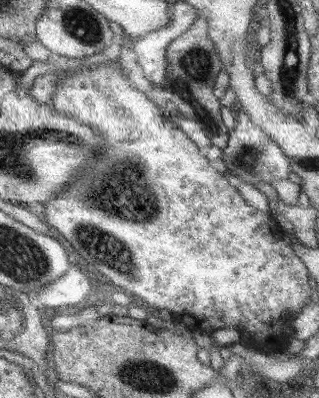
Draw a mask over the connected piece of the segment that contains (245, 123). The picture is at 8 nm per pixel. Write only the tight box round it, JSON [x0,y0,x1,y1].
[220,108,292,186]

